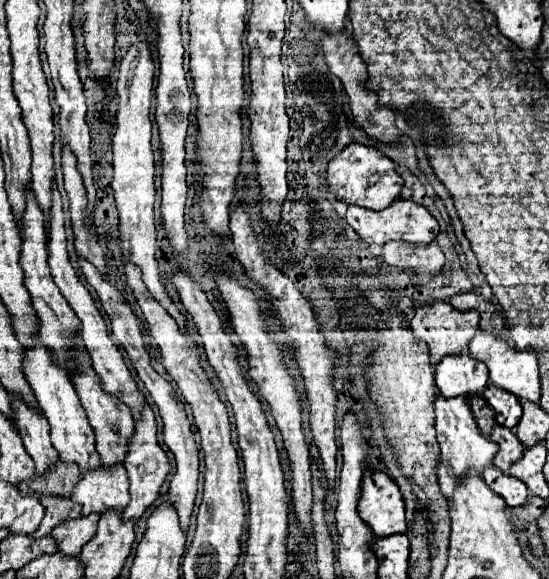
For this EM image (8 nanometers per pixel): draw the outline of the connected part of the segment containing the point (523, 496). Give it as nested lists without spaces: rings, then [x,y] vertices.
[[[487,468],[487,472],[483,472],[483,480],[487,482],[487,486],[505,498],[507,506],[521,506],[527,500],[527,486],[519,480],[513,478],[509,474],[503,474],[499,468]]]

